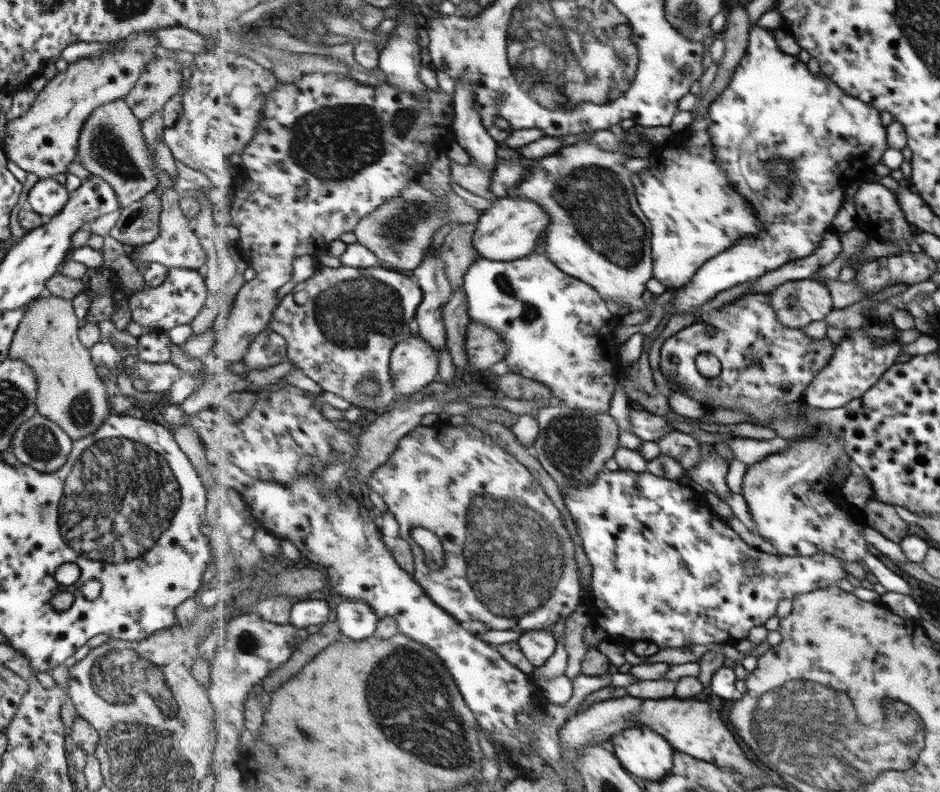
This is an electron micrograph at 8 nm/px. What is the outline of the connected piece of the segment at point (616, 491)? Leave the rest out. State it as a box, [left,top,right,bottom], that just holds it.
[563,469,848,650]

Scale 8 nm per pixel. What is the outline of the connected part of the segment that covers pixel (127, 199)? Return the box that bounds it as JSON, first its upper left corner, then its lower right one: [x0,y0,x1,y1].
[76,98,158,208]

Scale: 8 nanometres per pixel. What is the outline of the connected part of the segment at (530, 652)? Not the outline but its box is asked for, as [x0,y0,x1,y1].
[517,628,557,667]

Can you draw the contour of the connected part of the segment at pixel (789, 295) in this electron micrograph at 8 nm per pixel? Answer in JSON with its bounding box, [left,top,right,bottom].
[771,278,834,328]

